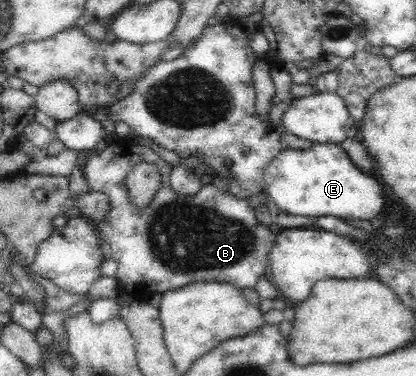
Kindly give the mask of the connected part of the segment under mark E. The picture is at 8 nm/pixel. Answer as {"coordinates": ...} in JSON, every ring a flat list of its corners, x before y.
{"coordinates":[[313,143,305,150,282,149,270,159,264,180,270,200,293,216,336,216,353,222,355,218,373,220,385,210,381,182,360,170,339,143]]}

